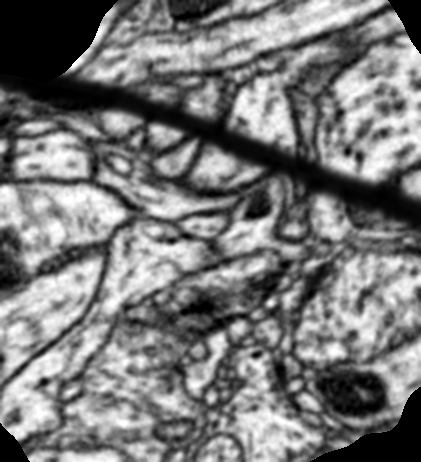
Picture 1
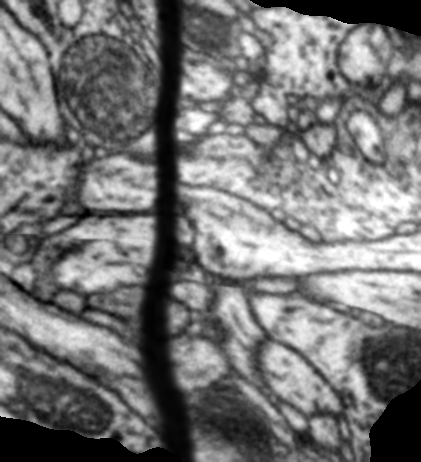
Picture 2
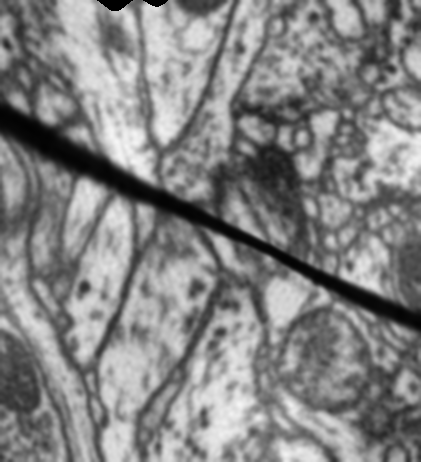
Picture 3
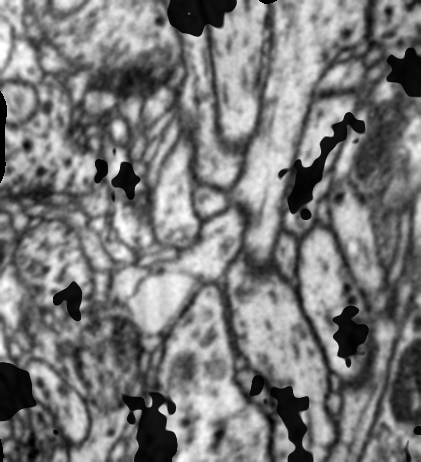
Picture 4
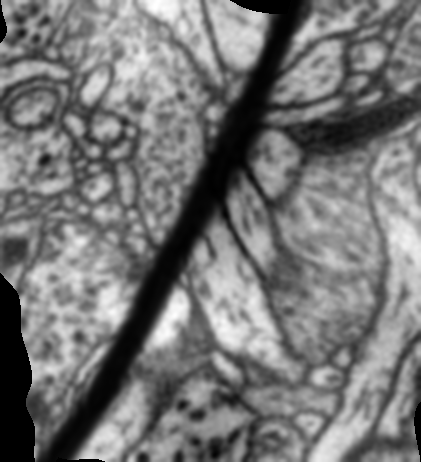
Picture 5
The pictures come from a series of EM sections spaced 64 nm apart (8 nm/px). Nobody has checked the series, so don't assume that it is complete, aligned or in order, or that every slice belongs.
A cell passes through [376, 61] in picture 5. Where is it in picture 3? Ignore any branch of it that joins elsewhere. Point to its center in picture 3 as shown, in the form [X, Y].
[49, 108]

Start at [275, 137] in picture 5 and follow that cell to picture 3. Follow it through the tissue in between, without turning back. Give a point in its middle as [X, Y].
[89, 195]

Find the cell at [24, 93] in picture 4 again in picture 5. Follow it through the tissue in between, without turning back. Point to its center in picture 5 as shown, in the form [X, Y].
[34, 110]

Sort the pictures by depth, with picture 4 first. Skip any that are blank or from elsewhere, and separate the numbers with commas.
4, 3, 1, 2, 5

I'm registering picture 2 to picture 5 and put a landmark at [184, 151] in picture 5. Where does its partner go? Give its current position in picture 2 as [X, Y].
[284, 195]

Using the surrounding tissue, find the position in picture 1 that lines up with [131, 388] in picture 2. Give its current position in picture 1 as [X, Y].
[174, 45]

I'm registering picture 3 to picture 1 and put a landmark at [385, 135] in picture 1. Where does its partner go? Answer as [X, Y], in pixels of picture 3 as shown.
[210, 453]

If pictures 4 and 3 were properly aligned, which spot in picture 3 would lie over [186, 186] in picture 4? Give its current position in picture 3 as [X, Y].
[218, 196]

